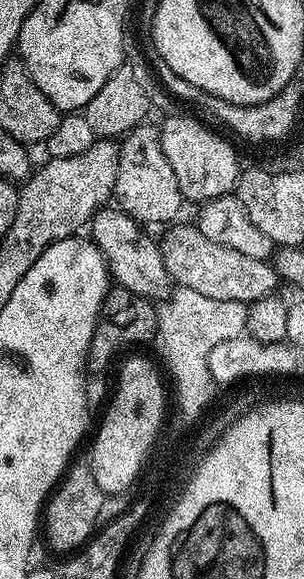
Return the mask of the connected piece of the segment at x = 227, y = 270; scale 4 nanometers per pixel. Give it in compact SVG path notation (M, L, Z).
M195 223L179 224L169 227L165 231L169 232L165 234L164 240L159 241L162 262L166 264L168 277L172 279L173 285L198 290L198 294L206 294L206 298L218 298L222 302L242 302L246 305L277 291L276 269L268 260L249 258L246 254L238 254L238 250L210 242L210 238L206 238L206 234L202 234Z

